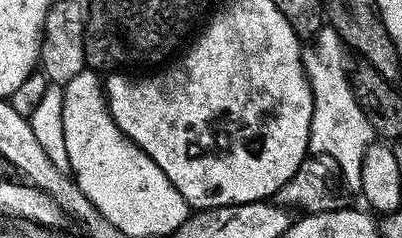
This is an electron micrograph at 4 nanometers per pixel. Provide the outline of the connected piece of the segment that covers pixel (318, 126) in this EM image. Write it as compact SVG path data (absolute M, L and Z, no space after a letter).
M330 27L320 29L313 44L315 54L309 57L305 65L307 81L315 101L307 148L312 154L334 164L348 190L358 191L361 187L361 163L365 159L365 151L373 143L373 134L369 119L365 119L365 111L361 111L355 92L351 89L349 65L347 69L349 53L337 31Z

